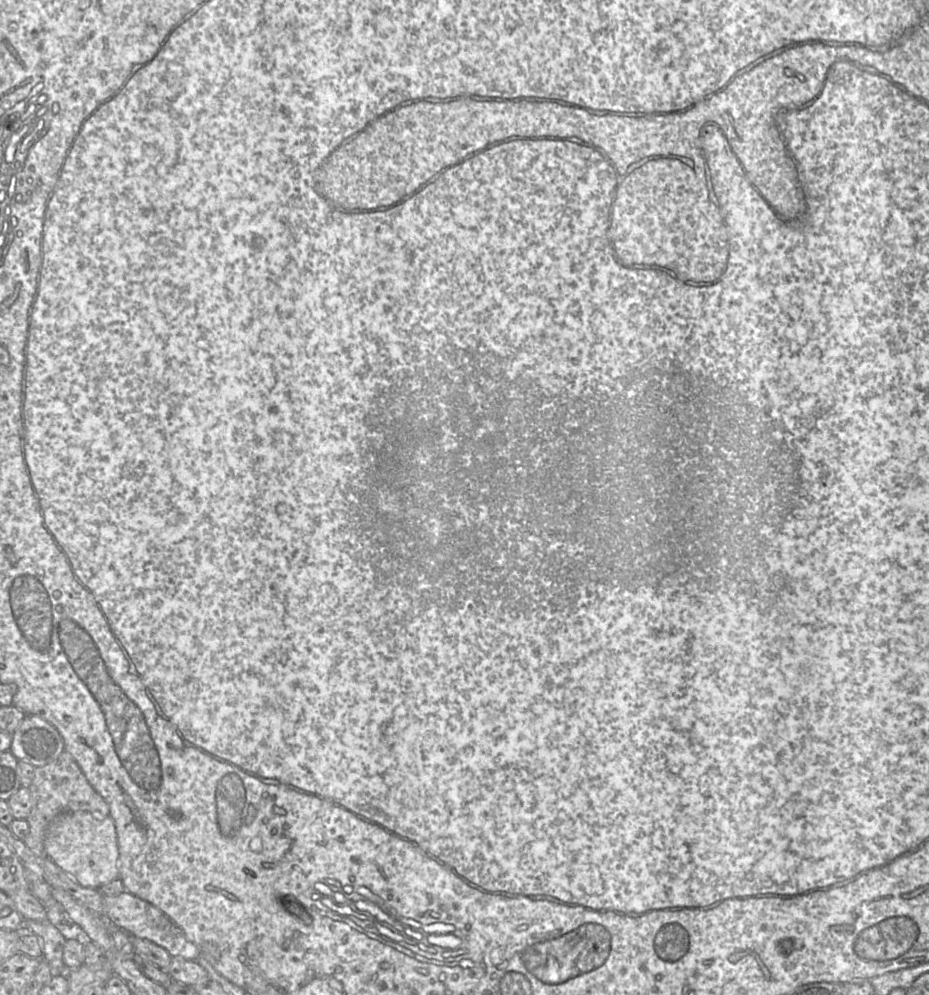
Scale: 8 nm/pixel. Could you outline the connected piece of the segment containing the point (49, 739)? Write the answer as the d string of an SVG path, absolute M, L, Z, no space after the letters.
M26 714L12 733L9 751L18 759L33 765L43 766L65 750L59 731L42 717Z

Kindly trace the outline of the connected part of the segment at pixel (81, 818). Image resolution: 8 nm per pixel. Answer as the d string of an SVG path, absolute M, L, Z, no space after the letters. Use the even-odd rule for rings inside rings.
M71 811L58 814L49 824L44 839L46 855L81 886L97 888L119 878L119 848L116 827L108 815L96 816L87 811Z

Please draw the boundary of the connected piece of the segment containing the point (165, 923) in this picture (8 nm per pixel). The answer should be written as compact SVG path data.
M128 891L118 895L103 895L103 899L104 915L117 928L133 937L146 939L163 947L173 958L191 961L198 958L200 950L197 945L189 941L183 931L156 906Z

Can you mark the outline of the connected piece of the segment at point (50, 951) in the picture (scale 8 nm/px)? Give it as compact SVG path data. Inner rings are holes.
M23 920L21 926L30 929L40 938L43 948L41 961L49 965L52 976L68 971L63 962L63 948L67 939L55 925L48 920Z

